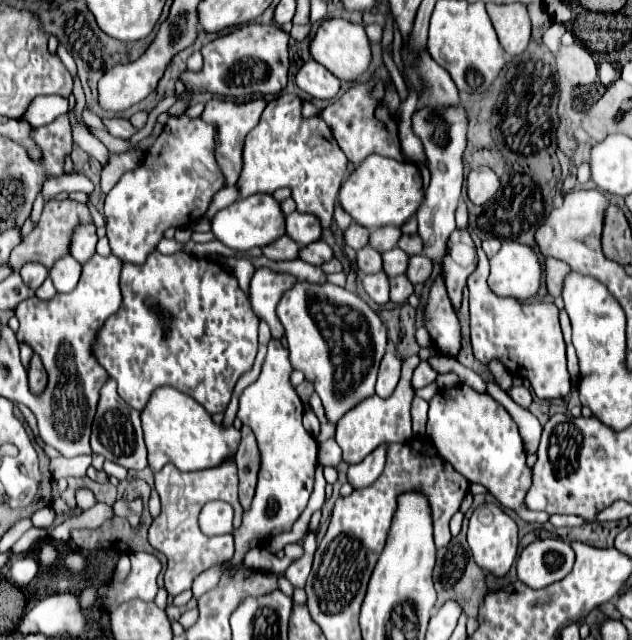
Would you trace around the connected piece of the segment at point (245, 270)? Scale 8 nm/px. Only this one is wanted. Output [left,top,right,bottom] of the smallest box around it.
[224,257,254,295]

